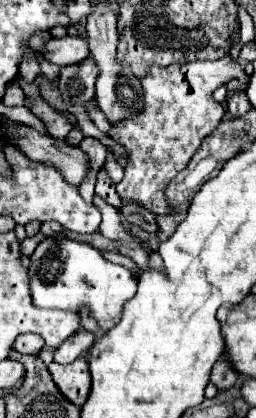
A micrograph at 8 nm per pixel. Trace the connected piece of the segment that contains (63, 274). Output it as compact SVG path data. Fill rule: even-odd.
M62 238L62 246L58 246L58 250L62 252L62 268L28 270L32 304L40 308L70 310L76 314L82 314L82 310L86 308L88 316L96 320L100 330L112 328L114 320L122 312L124 302L136 294L136 276L124 266L106 260L100 250L86 242Z

